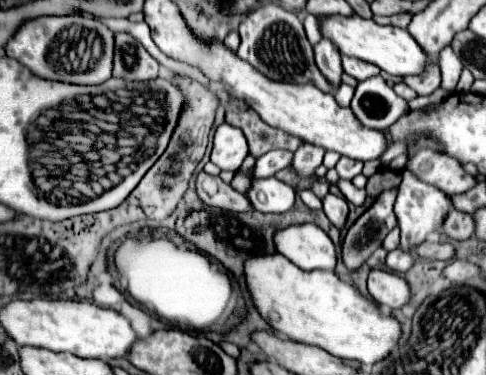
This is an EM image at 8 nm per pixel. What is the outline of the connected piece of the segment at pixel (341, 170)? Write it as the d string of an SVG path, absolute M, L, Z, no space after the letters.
M342 156L342 158L338 160L338 164L336 164L336 172L338 172L340 178L352 180L356 174L362 172L362 162L350 160L350 158L344 158L344 156Z

